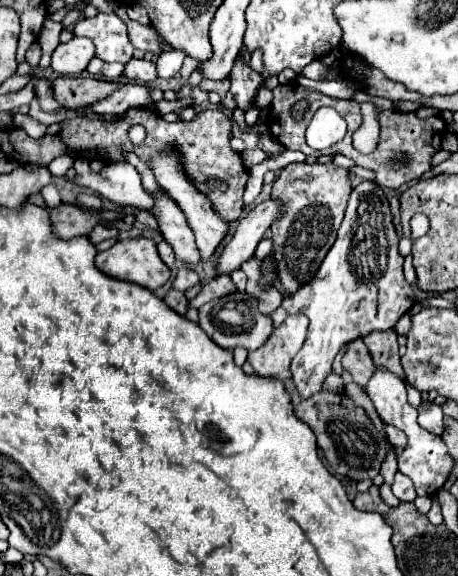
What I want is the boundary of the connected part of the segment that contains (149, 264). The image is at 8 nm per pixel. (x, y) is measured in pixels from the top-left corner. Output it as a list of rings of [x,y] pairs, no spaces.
[[[152,239],[116,241],[110,249],[96,255],[96,267],[104,275],[136,283],[144,289],[158,289],[170,277],[170,269],[160,259]]]

